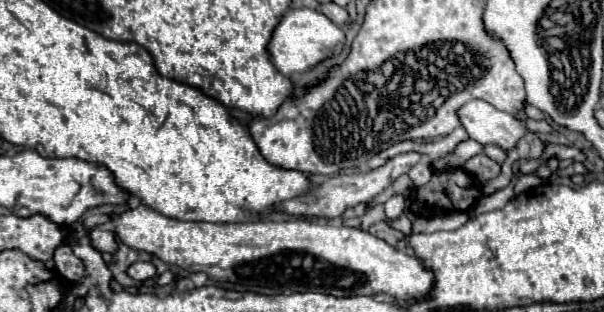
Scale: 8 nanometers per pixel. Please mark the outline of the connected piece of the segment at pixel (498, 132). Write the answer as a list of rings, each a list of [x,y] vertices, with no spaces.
[[[470,101],[460,111],[458,117],[468,131],[470,139],[482,145],[496,145],[504,151],[516,147],[520,137],[526,135],[526,121],[510,113],[494,109],[486,101]]]

